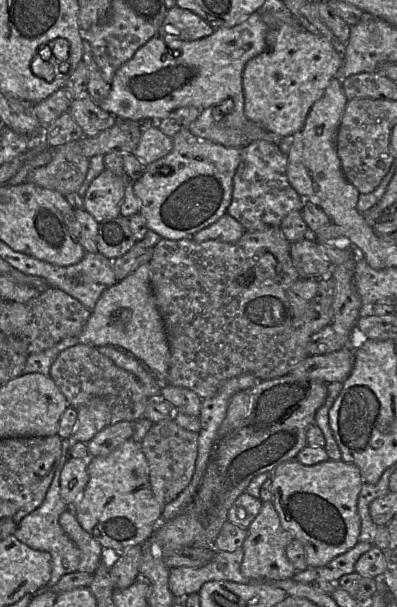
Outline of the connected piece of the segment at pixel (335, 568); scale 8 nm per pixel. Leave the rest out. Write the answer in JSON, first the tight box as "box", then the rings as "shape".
{"box":[294,541,373,584],"shape":[[[359,541],[347,552],[335,557],[322,567],[308,567],[304,571],[296,572],[294,581],[312,584],[317,580],[326,580],[336,583],[342,576],[355,572],[357,560],[373,547],[372,543]]]}

